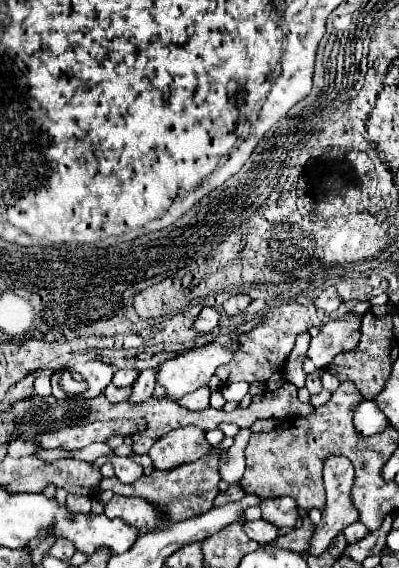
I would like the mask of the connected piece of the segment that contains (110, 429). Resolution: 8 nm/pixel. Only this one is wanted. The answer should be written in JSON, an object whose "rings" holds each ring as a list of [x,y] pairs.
{"rings":[[[95,421],[95,423],[87,423],[87,425],[75,425],[75,427],[63,427],[59,431],[51,431],[51,433],[43,433],[39,437],[37,447],[39,449],[81,449],[87,447],[89,443],[95,441],[107,441],[109,435],[113,433],[121,433],[121,435],[133,435],[135,431],[143,429],[141,421]]]}

